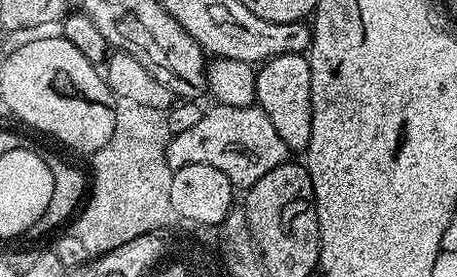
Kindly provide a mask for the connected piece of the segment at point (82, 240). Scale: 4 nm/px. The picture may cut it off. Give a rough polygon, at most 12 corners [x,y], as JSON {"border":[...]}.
{"border":[[118,107],[67,228],[90,259],[169,228],[166,113]]}

